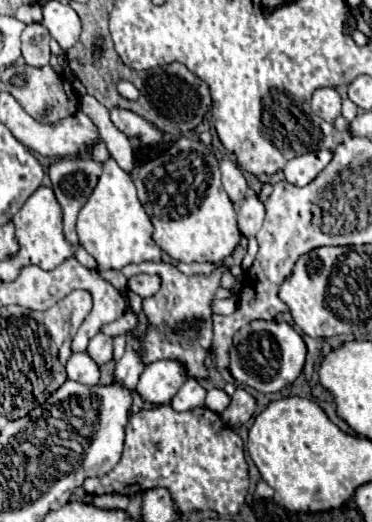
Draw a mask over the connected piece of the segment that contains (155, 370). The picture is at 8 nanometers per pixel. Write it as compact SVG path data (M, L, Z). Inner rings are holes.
M174 359L154 361L140 375L136 393L152 405L164 405L172 401L172 397L178 393L186 379L188 377L180 361Z

